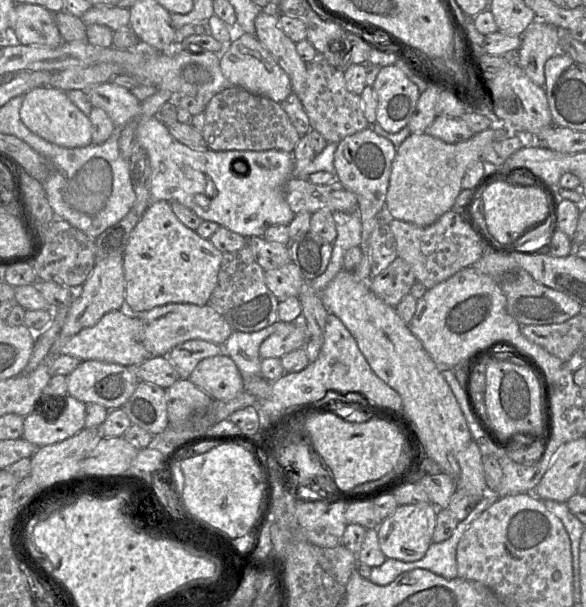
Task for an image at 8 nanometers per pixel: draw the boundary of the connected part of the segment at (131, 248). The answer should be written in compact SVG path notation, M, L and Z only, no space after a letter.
M165 200L151 202L132 230L123 254L125 309L131 314L170 303L203 306L215 289L223 253L181 223Z

